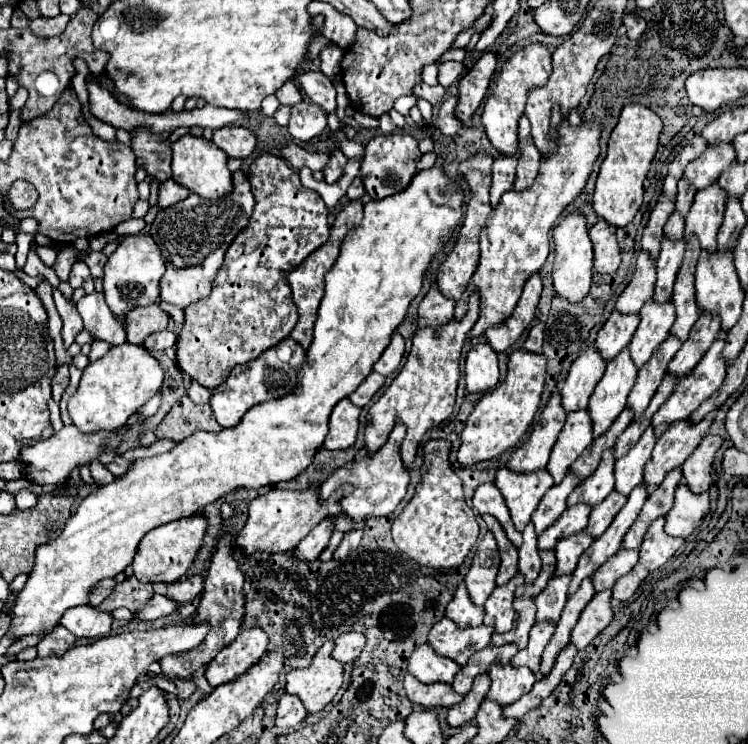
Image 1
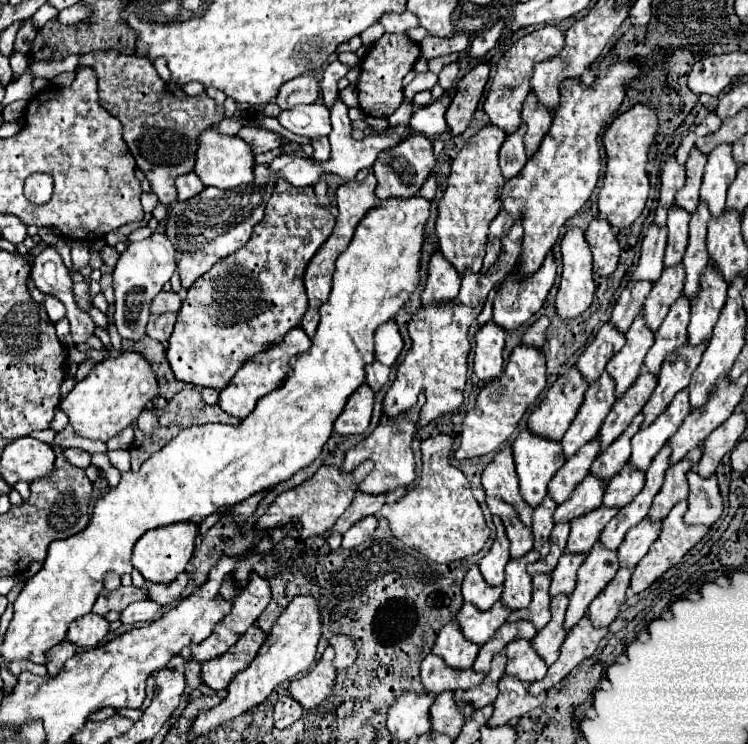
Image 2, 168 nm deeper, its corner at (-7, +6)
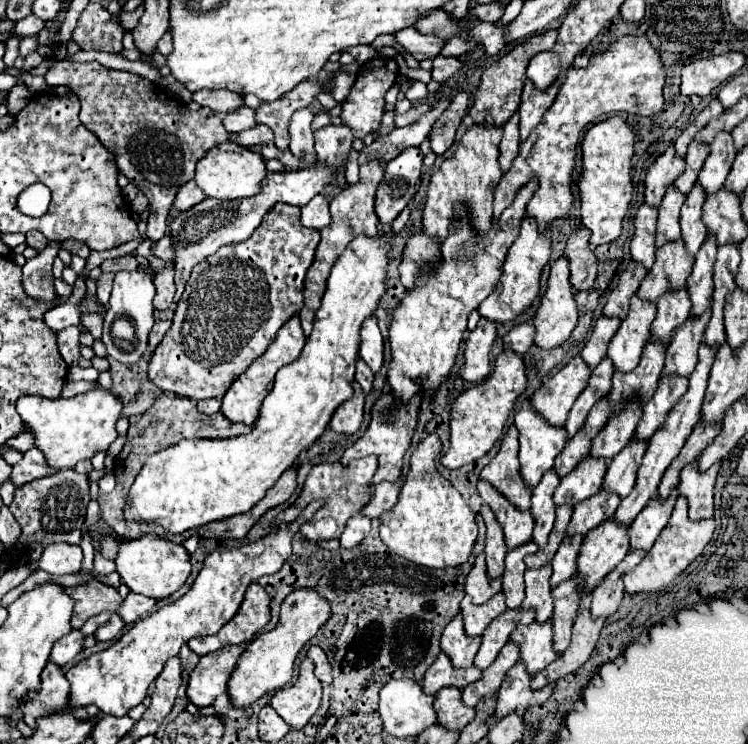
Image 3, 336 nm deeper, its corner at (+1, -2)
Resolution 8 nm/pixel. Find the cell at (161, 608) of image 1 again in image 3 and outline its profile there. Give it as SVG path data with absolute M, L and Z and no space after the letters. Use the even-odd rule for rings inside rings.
M112 615L108 623L104 623L102 627L96 629L94 637L96 641L110 641L110 639L116 639L116 635L124 629L124 621L118 617L118 615Z

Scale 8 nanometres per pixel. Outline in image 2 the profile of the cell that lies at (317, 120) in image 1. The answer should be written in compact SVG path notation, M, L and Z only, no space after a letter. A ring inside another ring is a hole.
M312 103L312 105L298 105L288 111L282 111L278 115L278 121L282 127L296 135L304 137L324 137L330 133L330 111L324 103Z

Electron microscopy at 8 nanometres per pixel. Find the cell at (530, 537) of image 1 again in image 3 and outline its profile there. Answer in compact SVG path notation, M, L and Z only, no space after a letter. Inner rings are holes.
M554 469L546 471L546 475L542 475L538 487L534 487L532 491L532 515L536 519L536 527L532 533L532 541L542 549L546 547L546 539L554 527L554 519L556 519L556 507L554 507L554 491L560 483L560 477Z

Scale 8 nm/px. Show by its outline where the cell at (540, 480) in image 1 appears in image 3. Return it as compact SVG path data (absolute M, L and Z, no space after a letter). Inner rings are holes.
M530 399L524 401L520 405L520 409L516 411L514 425L520 431L520 465L522 465L520 471L522 471L522 479L532 489L540 481L544 471L552 469L554 457L566 445L566 429L564 427L554 427L554 425L546 423L546 419L542 419L542 415L538 415L538 411L534 411Z

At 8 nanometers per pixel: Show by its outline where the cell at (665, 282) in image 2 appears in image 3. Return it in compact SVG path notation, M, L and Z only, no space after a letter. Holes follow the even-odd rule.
M678 239L676 243L666 243L666 247L656 251L654 267L640 283L638 297L658 301L658 297L666 291L684 287L692 263L694 261L690 259L690 255L686 255L686 247L682 247L682 239Z

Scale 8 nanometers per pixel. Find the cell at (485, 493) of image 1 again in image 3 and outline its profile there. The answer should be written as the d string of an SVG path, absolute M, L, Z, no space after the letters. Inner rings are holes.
M514 425L502 439L498 455L482 469L480 477L492 483L518 509L526 511L530 507L532 491L526 487L526 483L522 483L522 477L518 475L518 429Z

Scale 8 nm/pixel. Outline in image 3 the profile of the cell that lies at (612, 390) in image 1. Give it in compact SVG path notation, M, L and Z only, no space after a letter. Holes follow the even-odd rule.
M632 295L630 311L626 319L622 319L620 329L610 341L608 355L614 361L614 369L632 371L638 365L644 343L650 337L650 325L656 317L656 303L646 303Z

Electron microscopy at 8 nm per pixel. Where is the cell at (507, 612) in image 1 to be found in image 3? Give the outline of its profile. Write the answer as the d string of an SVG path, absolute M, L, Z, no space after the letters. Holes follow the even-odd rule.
M526 543L522 547L516 547L516 549L510 549L506 553L506 569L504 569L504 575L502 575L502 591L506 595L506 605L516 609L520 607L522 599L524 599L524 555L528 553L536 553L538 551L538 545L532 543Z

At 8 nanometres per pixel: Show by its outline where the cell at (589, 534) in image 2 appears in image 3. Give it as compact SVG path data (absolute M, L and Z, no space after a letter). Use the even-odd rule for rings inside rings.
M598 491L598 495L578 503L578 507L574 507L570 525L568 525L568 535L586 535L590 529L598 527L604 519L612 517L616 507L620 505L622 499L618 499L618 495L610 495L610 491Z

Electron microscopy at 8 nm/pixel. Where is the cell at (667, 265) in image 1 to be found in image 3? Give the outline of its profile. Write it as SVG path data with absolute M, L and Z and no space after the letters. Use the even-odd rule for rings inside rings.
M674 185L666 189L666 195L658 207L658 225L656 225L656 247L662 247L666 241L680 239L680 207L684 197L680 191L674 191Z

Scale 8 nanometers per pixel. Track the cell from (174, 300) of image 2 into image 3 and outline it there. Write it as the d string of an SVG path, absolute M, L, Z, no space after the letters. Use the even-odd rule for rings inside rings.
M168 265L162 271L156 273L154 277L154 285L156 285L156 297L154 297L154 307L156 309L170 309L172 307L172 297L174 297L174 267Z

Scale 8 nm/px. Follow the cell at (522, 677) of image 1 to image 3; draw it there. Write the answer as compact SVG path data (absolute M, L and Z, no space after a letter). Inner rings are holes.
M550 619L546 623L532 621L530 625L518 625L512 631L510 639L520 645L522 649L520 661L526 663L526 669L530 675L536 675L546 665L550 665L554 657L558 657L554 651L554 643L552 643L554 631L550 627Z

